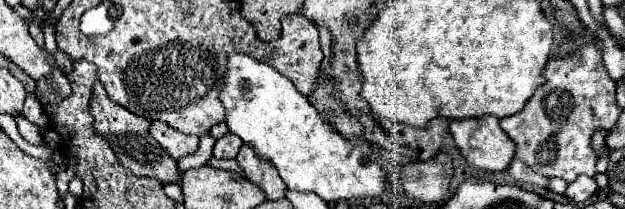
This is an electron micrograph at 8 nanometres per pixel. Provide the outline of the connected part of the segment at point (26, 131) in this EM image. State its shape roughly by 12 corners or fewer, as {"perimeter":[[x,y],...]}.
{"perimeter":[[25,116],[17,120],[19,134],[29,144],[41,144],[43,136]]}

